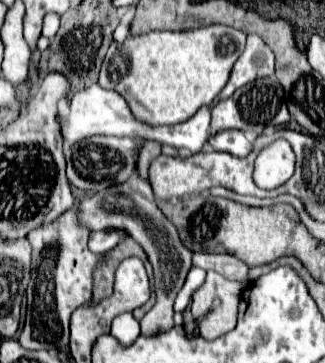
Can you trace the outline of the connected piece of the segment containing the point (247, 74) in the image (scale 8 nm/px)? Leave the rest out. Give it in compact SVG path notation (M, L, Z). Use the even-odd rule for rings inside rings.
M250 34L248 36L248 44L246 50L242 52L242 56L236 60L230 80L224 86L224 90L220 92L220 98L228 98L234 94L234 90L238 90L240 86L256 80L256 78L264 78L264 76L272 76L274 74L274 54L272 50L262 42L260 36Z

